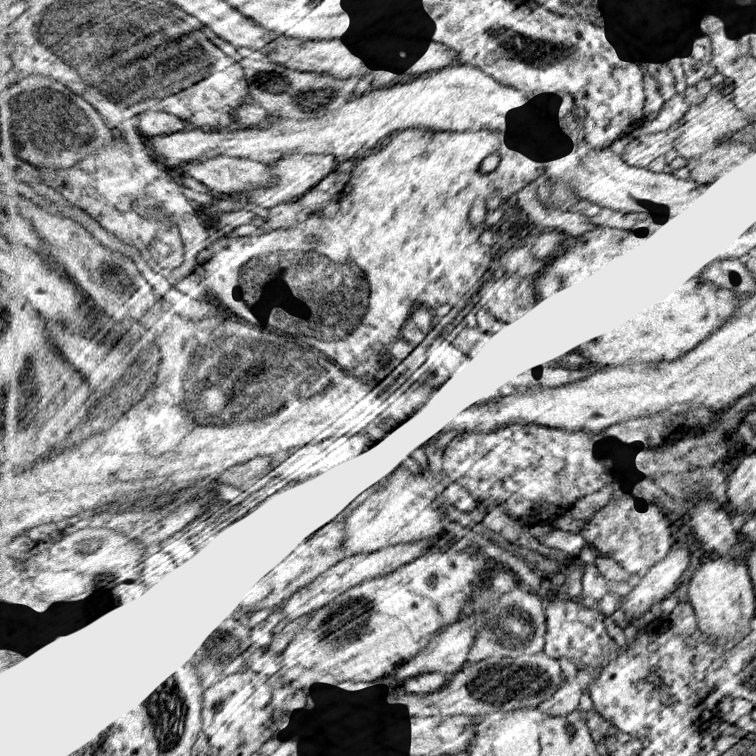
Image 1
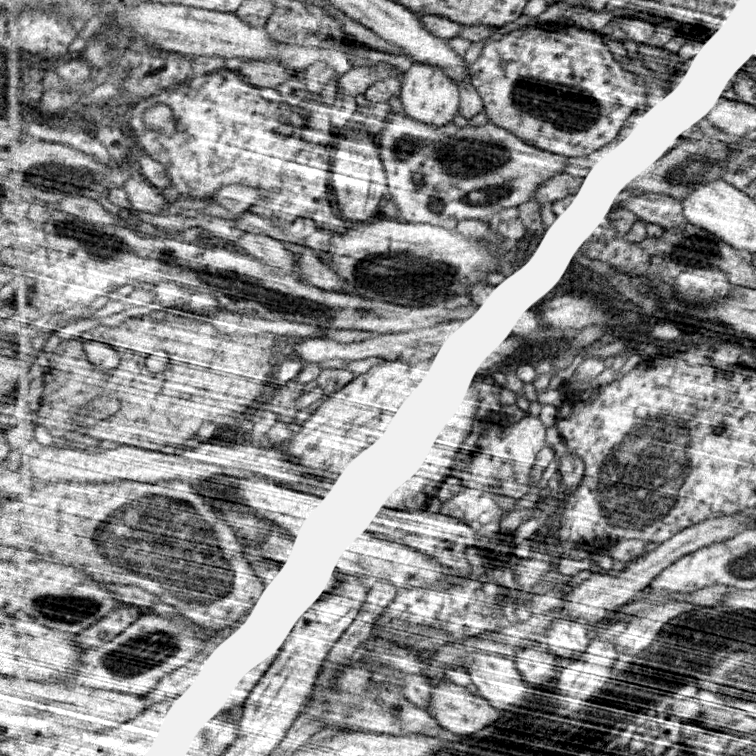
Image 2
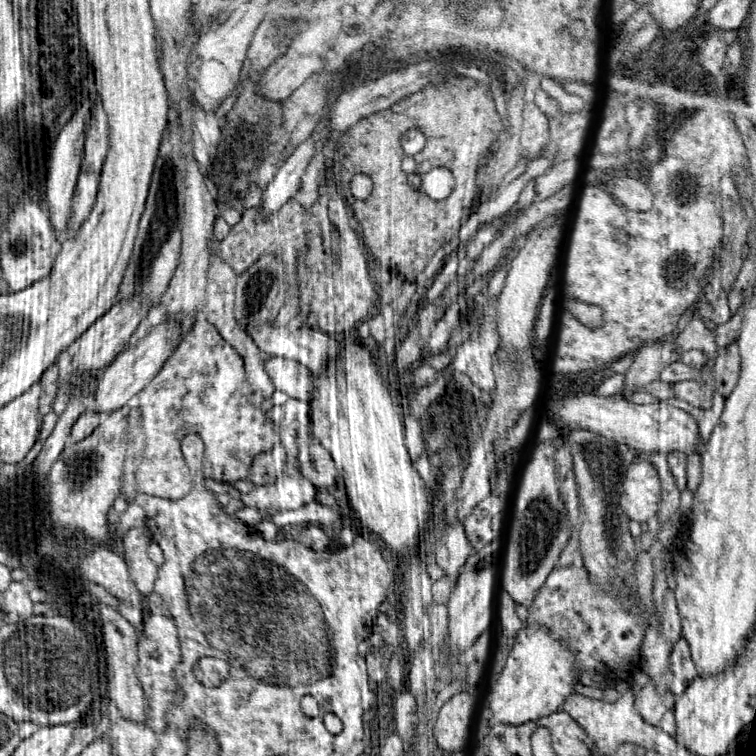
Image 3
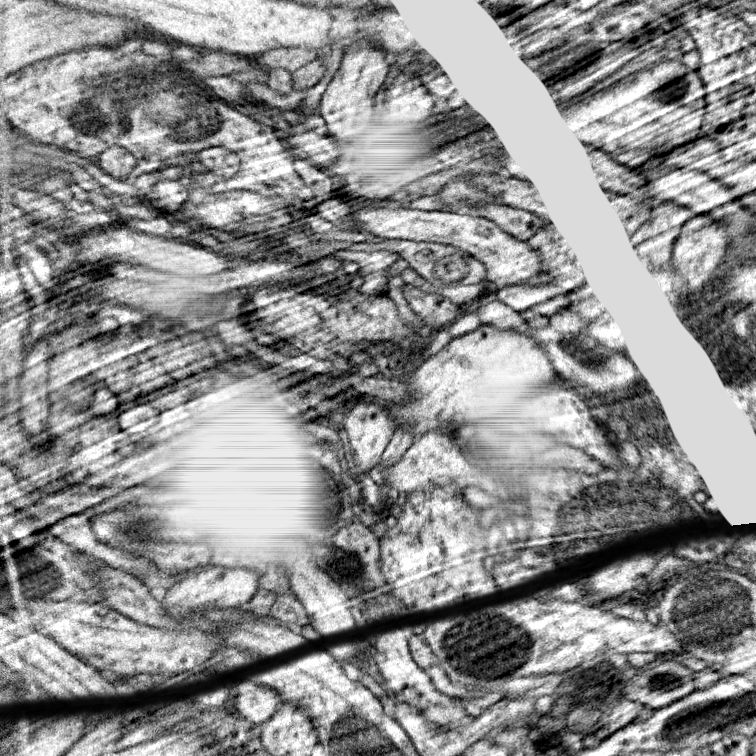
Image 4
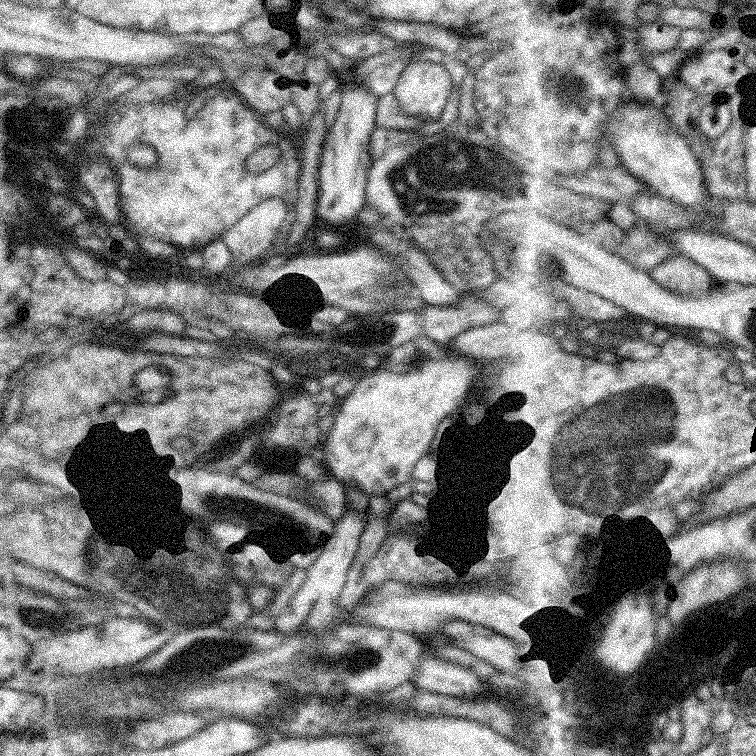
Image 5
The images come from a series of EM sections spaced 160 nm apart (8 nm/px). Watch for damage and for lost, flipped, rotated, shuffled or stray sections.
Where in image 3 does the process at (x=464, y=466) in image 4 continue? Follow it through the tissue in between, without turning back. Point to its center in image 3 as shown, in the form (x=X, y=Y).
(x=311, y=461)

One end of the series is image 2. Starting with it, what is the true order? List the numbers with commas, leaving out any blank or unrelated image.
2, 5, 3, 4, 1

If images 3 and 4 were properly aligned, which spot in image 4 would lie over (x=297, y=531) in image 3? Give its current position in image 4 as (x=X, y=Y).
(x=513, y=484)

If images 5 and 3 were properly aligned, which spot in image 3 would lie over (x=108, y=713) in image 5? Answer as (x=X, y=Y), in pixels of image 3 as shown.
(x=118, y=44)

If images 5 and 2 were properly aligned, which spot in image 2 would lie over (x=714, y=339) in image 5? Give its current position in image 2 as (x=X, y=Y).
(x=738, y=337)

